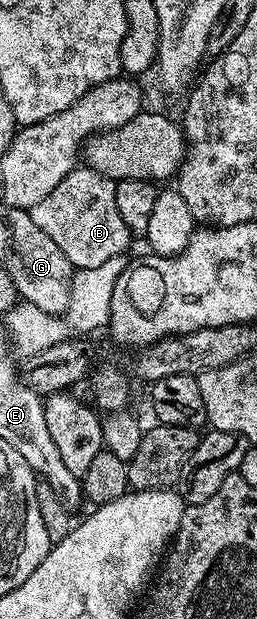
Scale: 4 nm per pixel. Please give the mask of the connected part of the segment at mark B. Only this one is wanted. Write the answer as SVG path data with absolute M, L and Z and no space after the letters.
M77 165L70 174L62 177L58 185L54 185L54 193L42 197L38 205L30 208L34 225L66 253L66 257L76 269L94 269L110 257L118 257L127 252L128 242L134 239L126 221L122 221L122 213L118 213L118 204L114 201L113 180L107 179L93 167Z

